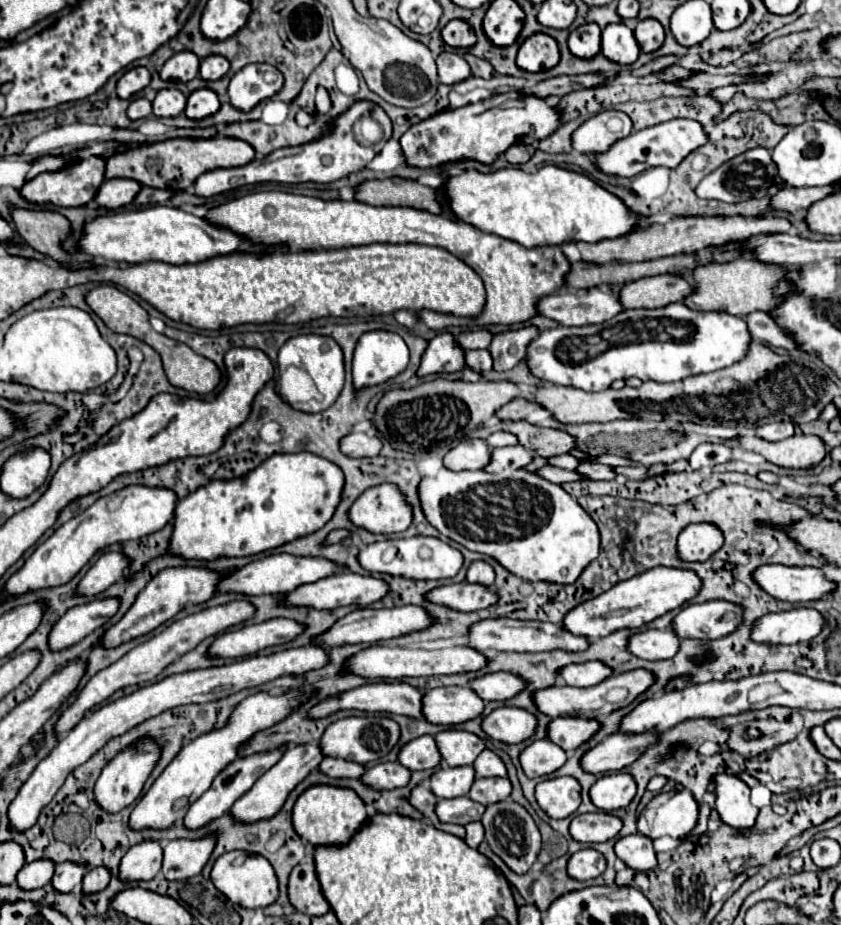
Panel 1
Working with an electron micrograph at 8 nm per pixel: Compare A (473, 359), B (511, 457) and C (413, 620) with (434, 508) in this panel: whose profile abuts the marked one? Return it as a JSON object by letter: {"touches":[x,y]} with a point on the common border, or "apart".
{"A":"apart","B":{"touches":[502,470]},"C":"apart"}

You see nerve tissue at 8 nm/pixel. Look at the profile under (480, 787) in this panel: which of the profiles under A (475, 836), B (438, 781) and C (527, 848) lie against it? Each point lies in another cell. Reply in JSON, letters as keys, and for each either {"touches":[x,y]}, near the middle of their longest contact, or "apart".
{"A":"apart","B":{"touches":[471,785]},"C":{"touches":[499,801]}}

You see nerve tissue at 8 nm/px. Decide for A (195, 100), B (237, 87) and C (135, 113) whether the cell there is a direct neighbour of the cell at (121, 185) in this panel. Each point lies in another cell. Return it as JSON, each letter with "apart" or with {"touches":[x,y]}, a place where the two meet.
{"A":"apart","B":"apart","C":"apart"}

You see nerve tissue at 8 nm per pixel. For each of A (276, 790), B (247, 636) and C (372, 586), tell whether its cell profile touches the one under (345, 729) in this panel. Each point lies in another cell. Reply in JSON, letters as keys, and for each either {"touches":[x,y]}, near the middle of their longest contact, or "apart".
{"A":{"touches":[322,750]},"B":"apart","C":"apart"}

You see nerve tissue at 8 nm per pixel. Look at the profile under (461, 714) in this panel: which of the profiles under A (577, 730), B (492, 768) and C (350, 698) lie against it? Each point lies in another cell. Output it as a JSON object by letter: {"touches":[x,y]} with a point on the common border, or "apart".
{"A":"apart","B":"apart","C":{"touches":[422,705]}}

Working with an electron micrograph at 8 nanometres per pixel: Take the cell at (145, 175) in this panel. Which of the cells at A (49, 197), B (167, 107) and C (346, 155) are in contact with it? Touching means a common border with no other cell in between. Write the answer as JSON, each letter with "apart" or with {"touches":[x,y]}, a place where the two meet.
{"A":{"touches":[104,170]},"B":"apart","C":{"touches":[223,167]}}

